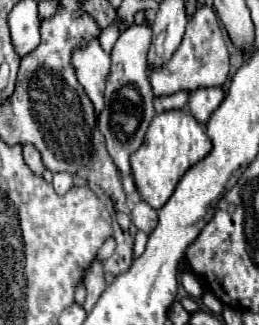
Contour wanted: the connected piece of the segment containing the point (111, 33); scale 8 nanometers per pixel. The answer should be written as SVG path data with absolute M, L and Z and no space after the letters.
M115 23L109 25L105 31L101 31L101 37L99 37L99 39L101 39L101 47L109 53L109 51L113 49L113 43L117 41L119 35L121 35L121 33L119 33L119 29L115 27Z

